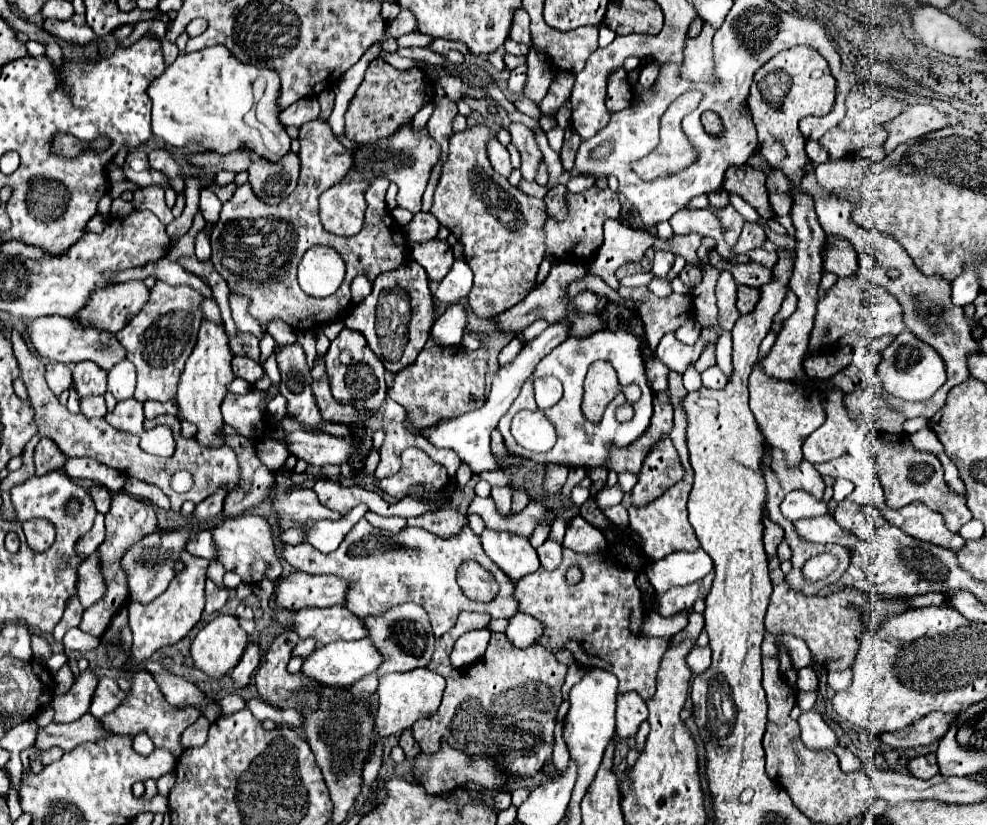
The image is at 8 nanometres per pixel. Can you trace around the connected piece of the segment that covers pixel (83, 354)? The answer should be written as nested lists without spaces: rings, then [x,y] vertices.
[[[50,315],[42,319],[34,319],[30,325],[30,343],[38,355],[48,357],[52,361],[62,361],[62,363],[80,363],[84,359],[94,361],[100,369],[110,371],[116,363],[126,359],[126,349],[122,343],[116,339],[112,331],[96,329],[94,325],[84,325],[76,317],[62,317],[62,315]]]

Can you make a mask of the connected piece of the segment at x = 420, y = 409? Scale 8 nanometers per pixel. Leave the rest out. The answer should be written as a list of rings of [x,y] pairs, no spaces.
[[[428,345],[422,349],[418,359],[410,365],[404,367],[394,375],[394,385],[388,389],[388,397],[400,403],[408,413],[410,421],[416,429],[434,425],[436,421],[442,419],[452,419],[458,415],[464,415],[468,411],[480,409],[484,405],[484,383],[486,383],[486,371],[488,371],[488,349],[478,349],[478,351],[468,351],[464,347],[438,347],[438,345]]]

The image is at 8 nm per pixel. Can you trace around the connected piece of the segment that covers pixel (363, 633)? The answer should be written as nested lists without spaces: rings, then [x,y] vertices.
[[[344,605],[300,609],[294,617],[294,631],[298,631],[300,639],[316,637],[320,645],[368,637],[364,621]]]

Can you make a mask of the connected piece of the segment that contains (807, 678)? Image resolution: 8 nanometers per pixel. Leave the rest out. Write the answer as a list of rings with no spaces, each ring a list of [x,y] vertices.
[[[804,667],[798,671],[797,689],[799,691],[816,691],[818,688],[818,677],[814,669]]]

